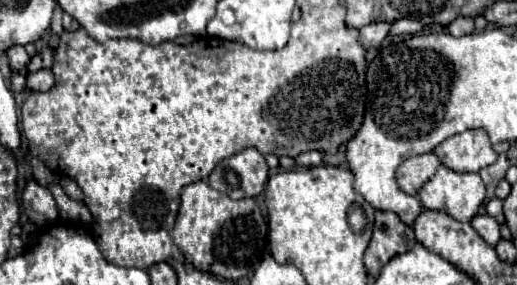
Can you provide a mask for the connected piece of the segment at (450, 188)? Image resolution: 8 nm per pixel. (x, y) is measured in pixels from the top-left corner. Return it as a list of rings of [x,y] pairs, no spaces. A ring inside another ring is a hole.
[[[445,165],[419,191],[423,207],[443,211],[457,221],[471,221],[479,213],[485,195],[487,189],[479,173],[457,173]]]

